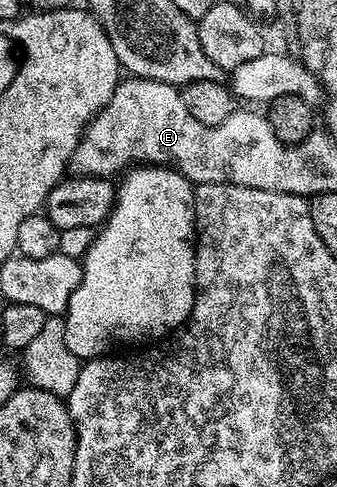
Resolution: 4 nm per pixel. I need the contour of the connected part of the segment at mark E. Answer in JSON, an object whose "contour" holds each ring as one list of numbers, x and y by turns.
{"contour":[[155,77,137,79,125,78,116,84,114,93,107,104,84,128,84,136,80,138,80,144,74,149,70,167,76,175,90,175,93,177,112,177,115,171,123,172,133,165,163,165,180,171,192,184,220,183,220,177,224,177,222,171,222,159,226,161,224,147,226,147,226,133,232,131,232,115,222,121,222,125,207,127,202,125,195,117,190,117,186,105,182,105,182,97,179,90,173,84,163,83]]}

